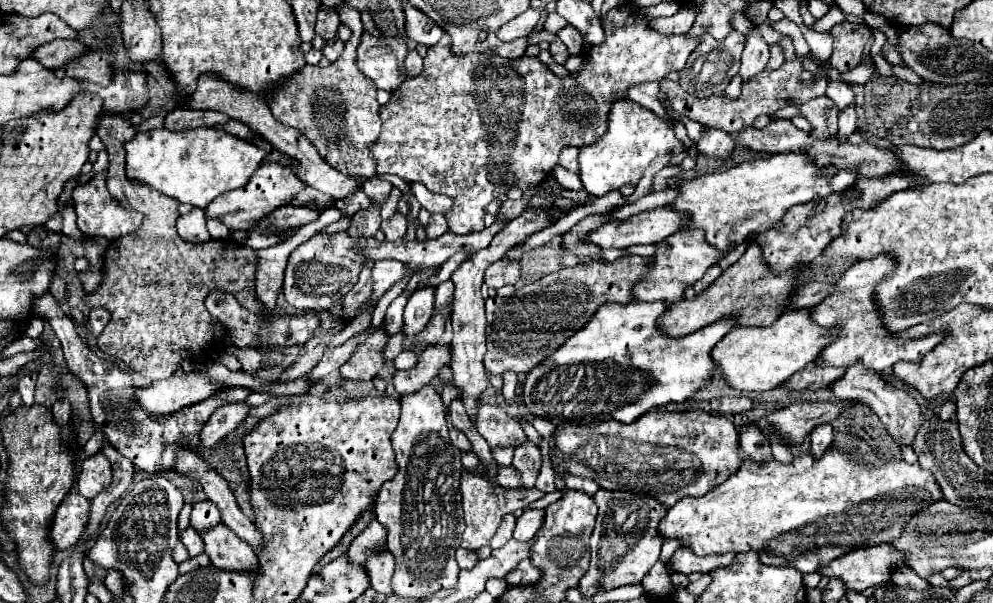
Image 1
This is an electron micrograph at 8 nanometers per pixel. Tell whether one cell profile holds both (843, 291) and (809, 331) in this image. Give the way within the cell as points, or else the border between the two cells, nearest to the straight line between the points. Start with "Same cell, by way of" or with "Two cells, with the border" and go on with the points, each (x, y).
Two cells, with the border (809, 308), (810, 317), (816, 323), (818, 323), (819, 326), (822, 326), (825, 330), (831, 330), (833, 332)

